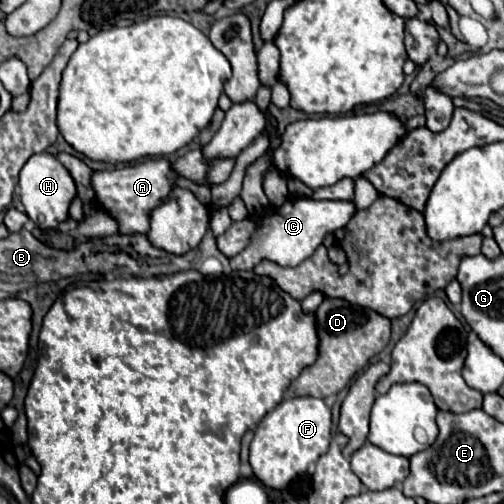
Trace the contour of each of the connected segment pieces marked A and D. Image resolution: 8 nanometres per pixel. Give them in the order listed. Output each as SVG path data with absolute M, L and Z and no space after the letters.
M167 158L145 160L135 166L123 166L115 170L93 170L91 188L93 188L93 206L107 212L117 224L119 234L147 234L151 212L163 204L171 192L177 188L175 178L179 174L171 168Z
M325 298L323 304L317 308L315 328L319 336L319 358L289 384L291 396L325 398L329 394L337 394L359 370L367 366L367 362L375 354L379 354L387 346L391 334L391 322L385 316L369 308L351 306L345 300L333 298Z

